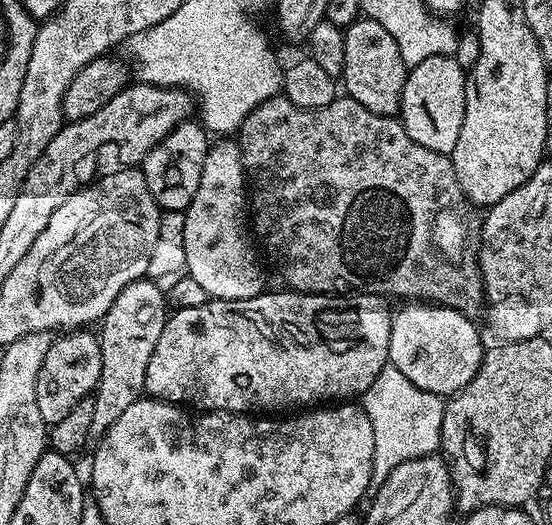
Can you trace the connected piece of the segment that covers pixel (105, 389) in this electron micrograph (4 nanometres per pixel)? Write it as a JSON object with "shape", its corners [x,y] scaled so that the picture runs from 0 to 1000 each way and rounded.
{"shape":[[[263,528],[245,531],[199,581],[179,617],[178,644],[185,672],[185,703],[174,728],[174,743],[165,754],[170,764],[170,802],[163,802],[161,830],[179,832],[221,794],[234,771],[243,771],[261,752],[264,733],[264,695],[279,674],[279,657],[293,642],[308,587],[301,562],[286,550],[277,533]]]}

